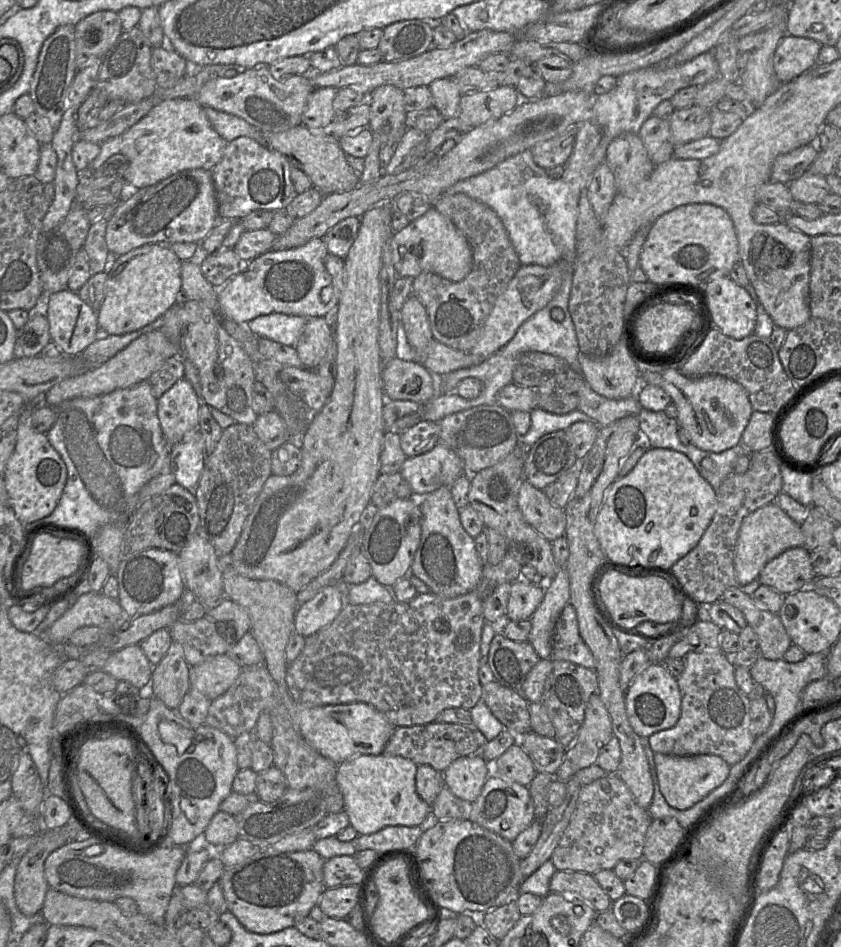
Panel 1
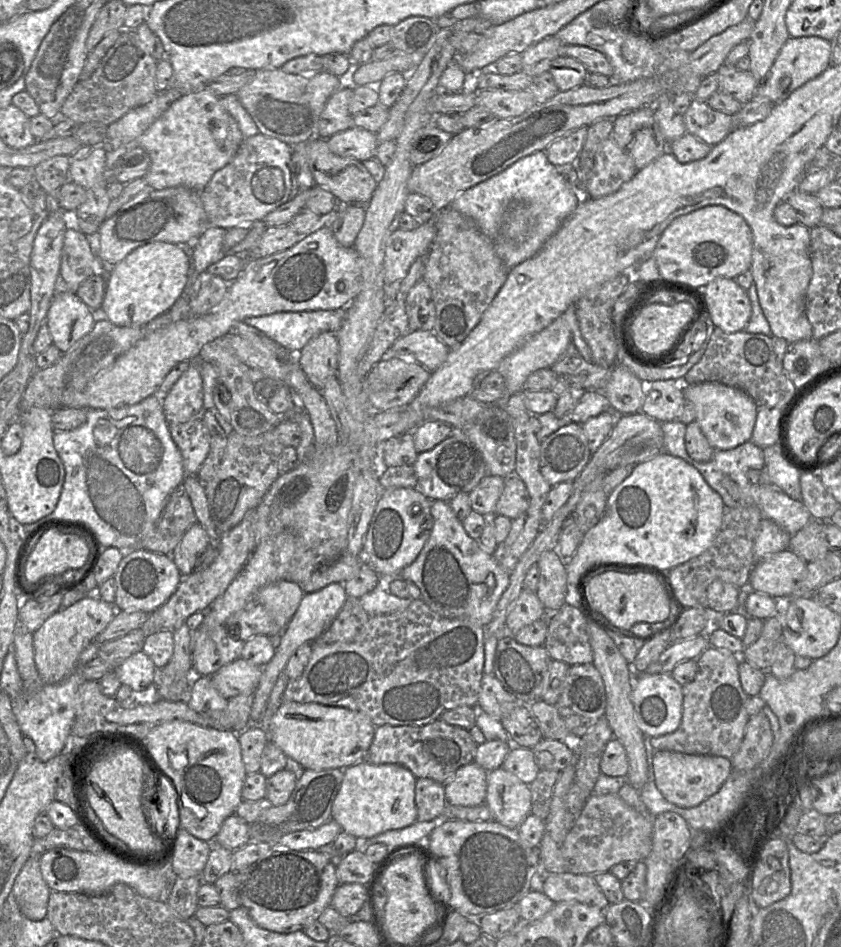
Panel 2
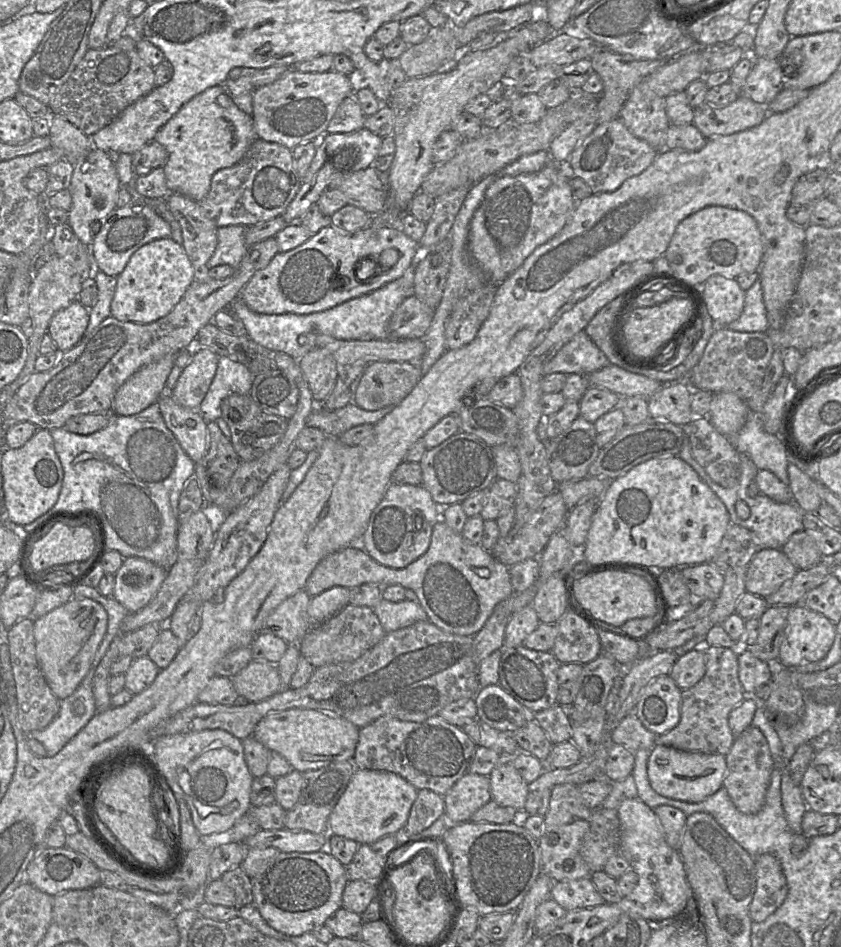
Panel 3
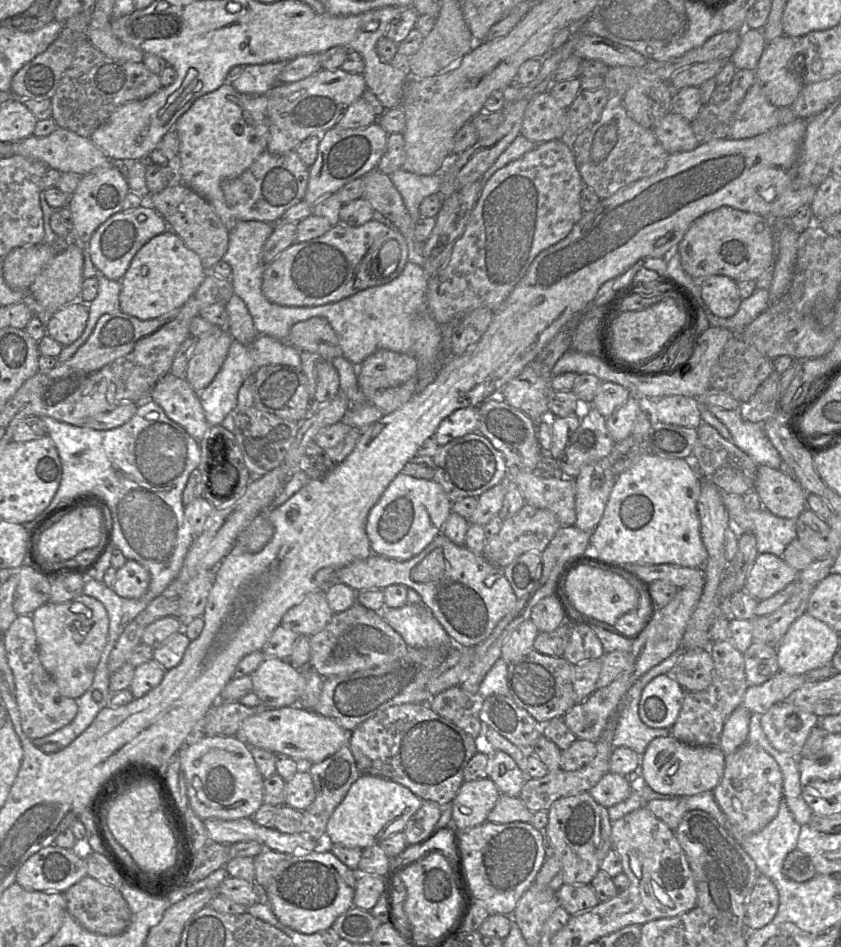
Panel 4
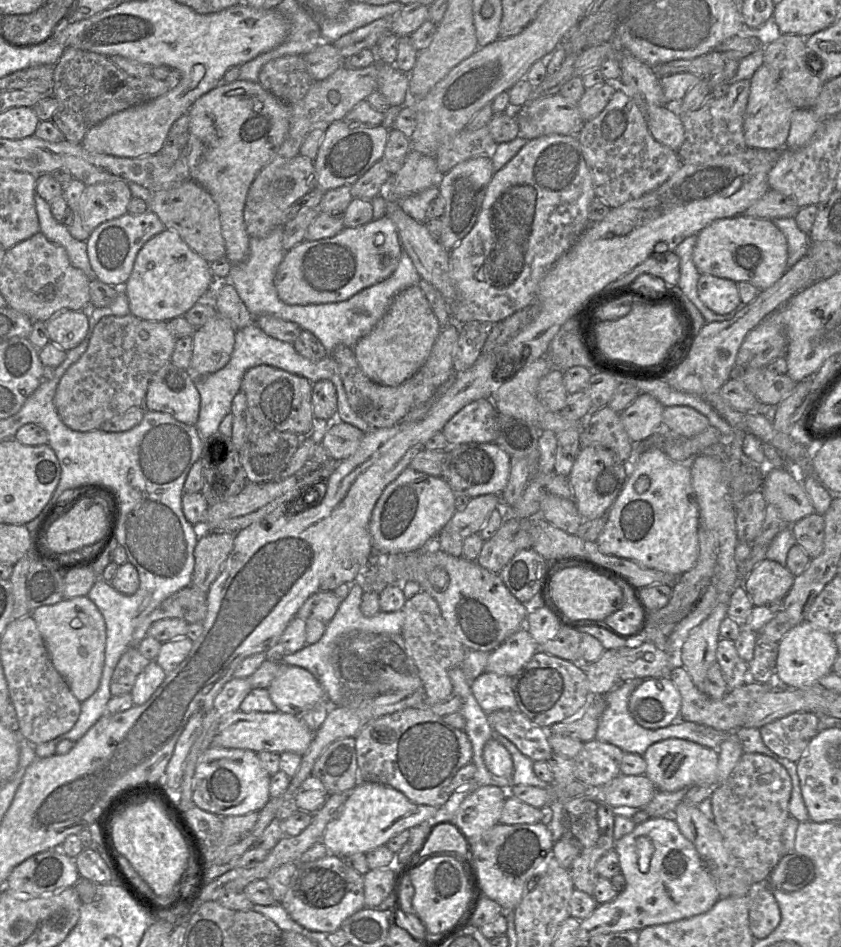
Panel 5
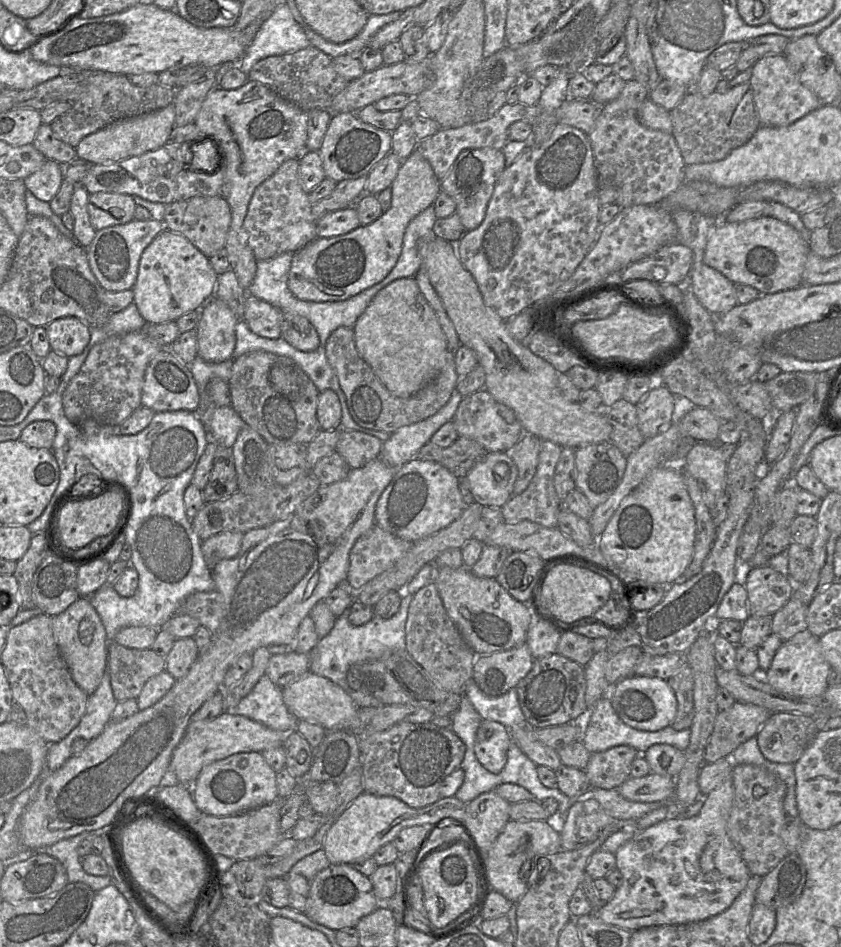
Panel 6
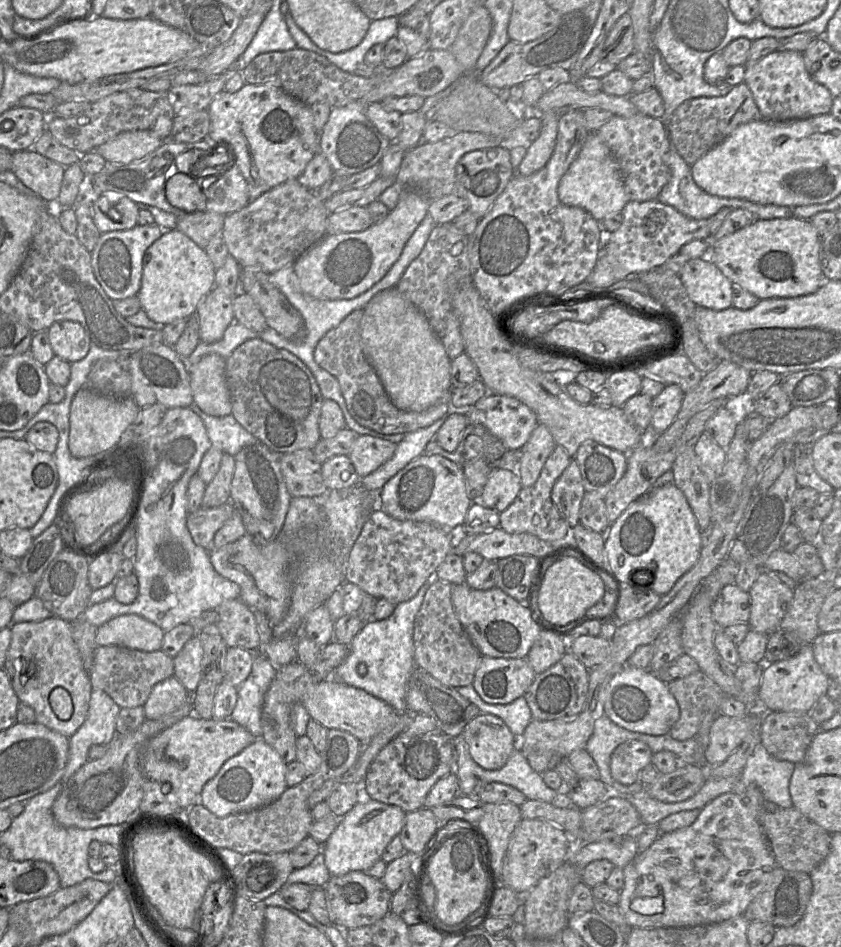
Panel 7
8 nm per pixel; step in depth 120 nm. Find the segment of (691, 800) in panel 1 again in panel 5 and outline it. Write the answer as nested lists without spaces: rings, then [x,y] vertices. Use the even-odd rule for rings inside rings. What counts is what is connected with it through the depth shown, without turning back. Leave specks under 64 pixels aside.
[[[669,738],[649,746],[643,757],[646,762],[645,775],[652,781],[657,791],[674,792],[696,785],[711,787],[718,785],[719,755],[716,749],[688,740]]]

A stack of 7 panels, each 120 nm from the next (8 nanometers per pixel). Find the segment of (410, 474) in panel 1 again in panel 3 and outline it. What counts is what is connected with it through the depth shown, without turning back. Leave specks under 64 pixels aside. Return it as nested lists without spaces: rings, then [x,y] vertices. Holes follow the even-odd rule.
[[[459,431],[440,445],[428,449],[420,461],[422,485],[441,508],[461,503],[496,480],[496,464],[492,447],[478,436]]]

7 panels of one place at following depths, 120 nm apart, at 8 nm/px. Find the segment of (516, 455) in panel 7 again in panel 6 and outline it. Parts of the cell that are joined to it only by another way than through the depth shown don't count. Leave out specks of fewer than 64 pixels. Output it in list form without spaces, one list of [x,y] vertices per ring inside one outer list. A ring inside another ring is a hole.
[[[459,436],[453,444],[446,448],[427,443],[419,450],[416,458],[439,463],[458,477],[461,496],[469,506],[475,501],[465,476],[487,453],[486,448],[479,442]]]

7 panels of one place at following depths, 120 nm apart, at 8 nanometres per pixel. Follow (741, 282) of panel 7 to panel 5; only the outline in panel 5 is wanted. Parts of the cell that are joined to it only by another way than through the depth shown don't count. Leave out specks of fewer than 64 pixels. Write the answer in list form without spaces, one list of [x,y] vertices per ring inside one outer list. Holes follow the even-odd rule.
[[[739,214],[715,219],[697,234],[692,254],[700,274],[711,274],[735,282],[746,281],[764,290],[788,269],[788,247],[784,234],[770,219]]]

